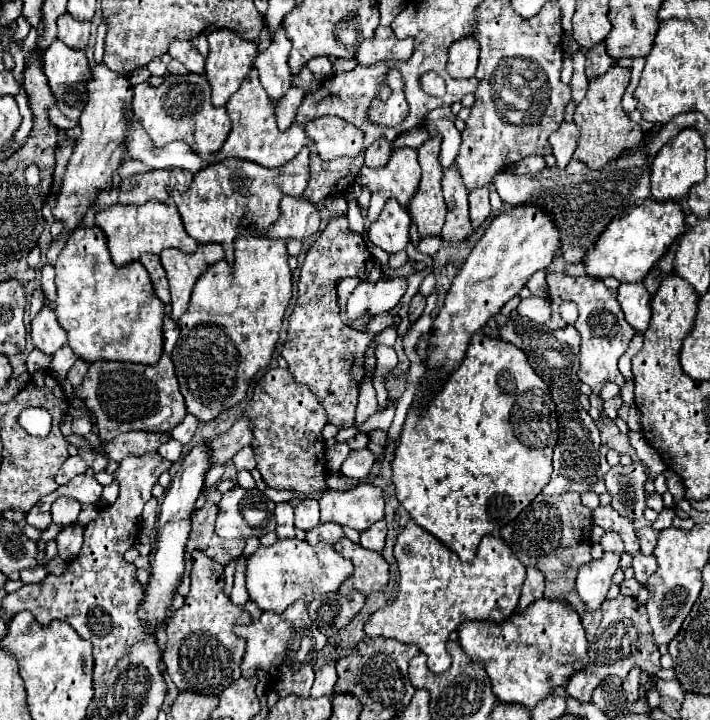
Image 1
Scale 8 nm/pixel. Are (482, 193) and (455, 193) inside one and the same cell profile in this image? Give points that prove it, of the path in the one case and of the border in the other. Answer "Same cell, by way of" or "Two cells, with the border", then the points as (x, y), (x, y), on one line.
Two cells, with the border (469, 191), (469, 215), (473, 229)

